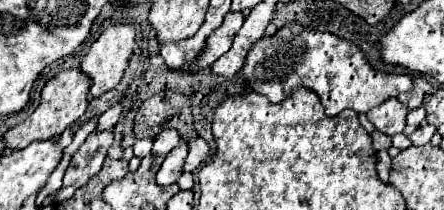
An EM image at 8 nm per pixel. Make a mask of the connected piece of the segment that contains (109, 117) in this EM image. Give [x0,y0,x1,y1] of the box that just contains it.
[96,103,122,131]

